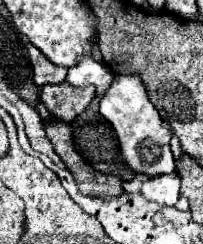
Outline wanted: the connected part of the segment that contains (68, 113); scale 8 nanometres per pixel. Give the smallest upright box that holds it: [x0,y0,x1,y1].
[40,81,96,121]

